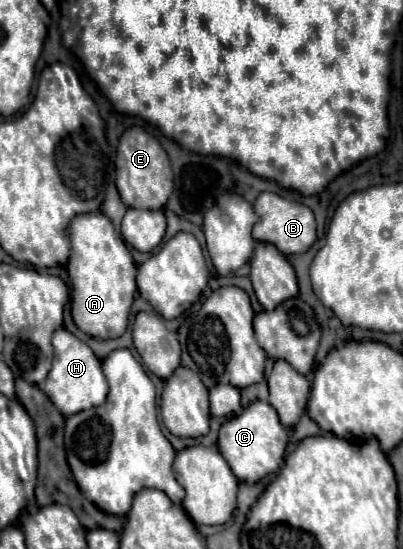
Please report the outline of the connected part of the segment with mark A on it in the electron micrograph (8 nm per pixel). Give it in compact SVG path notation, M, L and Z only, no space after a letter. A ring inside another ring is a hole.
M103 213L77 215L69 223L71 257L67 271L71 277L71 309L75 325L97 339L121 337L127 329L129 309L137 291L135 273L137 265L125 245L115 233L113 223Z

